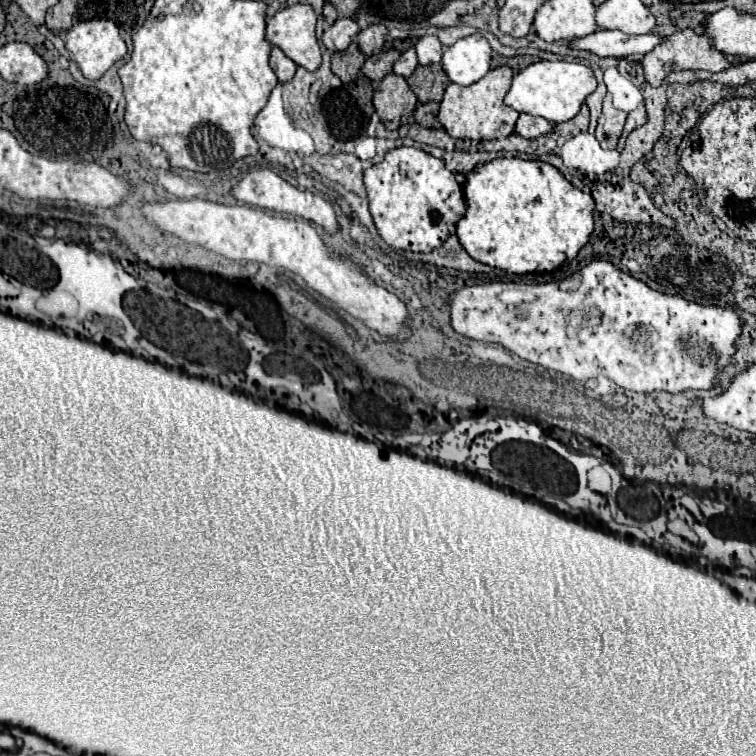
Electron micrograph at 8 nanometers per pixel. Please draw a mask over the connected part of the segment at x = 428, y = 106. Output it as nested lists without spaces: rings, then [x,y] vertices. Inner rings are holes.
[[[430,101],[430,103],[420,103],[416,107],[416,113],[414,113],[414,119],[418,125],[422,127],[440,127],[438,119],[436,119],[436,113],[438,113],[438,103],[436,101]]]

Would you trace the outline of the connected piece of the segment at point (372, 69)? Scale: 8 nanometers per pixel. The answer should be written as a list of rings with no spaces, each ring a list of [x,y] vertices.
[[[390,49],[390,51],[382,51],[382,53],[376,53],[372,57],[366,59],[364,67],[362,67],[362,73],[366,77],[370,77],[372,81],[380,81],[382,77],[386,77],[388,73],[392,73],[392,65],[394,61],[400,57],[400,51],[396,49]]]

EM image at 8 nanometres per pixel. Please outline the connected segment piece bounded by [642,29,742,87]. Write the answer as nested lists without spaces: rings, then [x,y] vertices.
[[[682,29],[672,33],[670,37],[666,37],[666,41],[656,47],[654,51],[650,51],[648,55],[644,55],[642,65],[644,65],[644,73],[646,73],[646,81],[654,87],[658,87],[662,83],[662,79],[672,73],[672,71],[684,71],[684,69],[704,69],[704,71],[724,71],[728,67],[740,65],[740,59],[728,59],[726,55],[720,55],[720,51],[716,51],[712,47],[712,39],[708,39],[706,35],[698,35],[692,29]]]

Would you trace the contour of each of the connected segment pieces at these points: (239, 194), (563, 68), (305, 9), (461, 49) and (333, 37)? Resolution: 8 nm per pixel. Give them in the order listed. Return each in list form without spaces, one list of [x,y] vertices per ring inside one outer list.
[[[258,169],[258,171],[250,171],[244,179],[240,179],[234,187],[232,187],[232,197],[236,201],[254,205],[258,209],[268,209],[274,213],[286,213],[286,215],[296,215],[300,219],[310,219],[312,223],[320,225],[328,235],[334,235],[340,227],[338,227],[338,217],[332,209],[332,205],[320,197],[314,195],[310,191],[300,191],[298,187],[292,187],[288,181],[284,181],[282,177],[278,177],[274,171],[270,169]]]
[[[538,61],[514,75],[512,89],[504,97],[504,103],[518,113],[540,115],[550,123],[562,123],[576,117],[584,99],[594,91],[596,77],[588,65],[578,61]]]
[[[296,3],[280,9],[266,25],[266,39],[308,71],[316,71],[322,63],[316,39],[316,15],[310,5]]]
[[[482,33],[458,39],[452,47],[446,47],[442,57],[444,73],[458,85],[472,85],[490,71],[492,47]]]
[[[338,17],[338,19],[332,23],[332,27],[328,27],[328,29],[324,31],[322,43],[324,43],[330,51],[344,51],[344,49],[350,45],[352,37],[354,37],[358,31],[360,31],[360,27],[358,27],[358,23],[356,23],[354,19],[350,19],[350,17]]]

